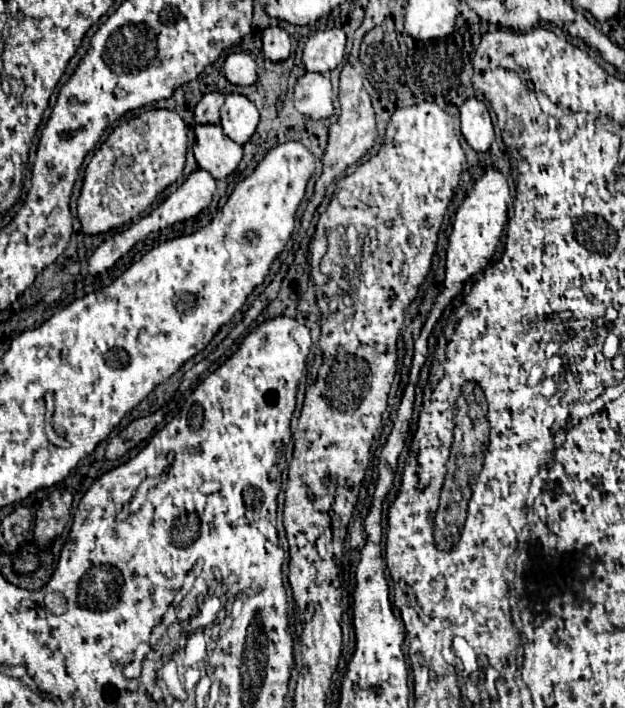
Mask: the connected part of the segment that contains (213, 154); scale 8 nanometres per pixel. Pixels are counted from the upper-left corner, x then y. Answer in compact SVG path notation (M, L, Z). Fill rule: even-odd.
M196 124L194 156L202 170L208 170L216 180L232 174L242 160L242 146L224 136L220 124Z

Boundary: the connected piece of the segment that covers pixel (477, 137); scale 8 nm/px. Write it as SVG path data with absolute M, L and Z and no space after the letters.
M468 98L460 106L460 120L462 120L462 136L476 152L486 152L494 142L494 128L492 118L486 104L478 98Z

